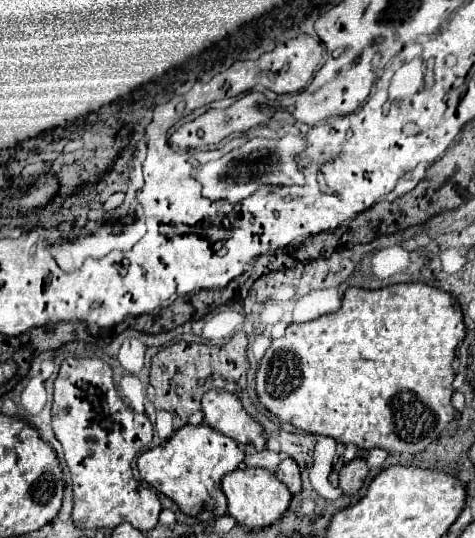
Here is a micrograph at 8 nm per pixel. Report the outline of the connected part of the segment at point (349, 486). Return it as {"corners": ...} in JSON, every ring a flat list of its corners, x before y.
{"corners":[[355,458,353,462,347,462,339,472,339,486,345,494,357,494,367,478,367,464,363,458]]}

